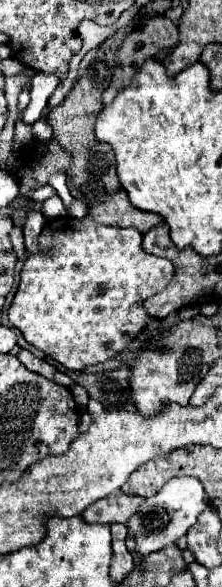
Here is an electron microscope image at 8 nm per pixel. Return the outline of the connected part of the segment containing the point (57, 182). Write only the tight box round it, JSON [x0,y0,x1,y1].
[49,170,73,208]

